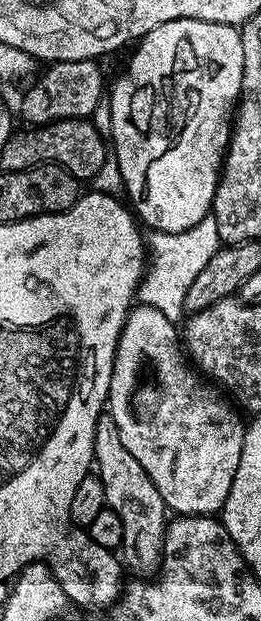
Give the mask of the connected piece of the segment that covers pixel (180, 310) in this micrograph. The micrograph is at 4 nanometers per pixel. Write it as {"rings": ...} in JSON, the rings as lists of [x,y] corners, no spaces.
{"rings":[[[212,214],[205,216],[201,222],[195,222],[191,230],[150,231],[147,236],[147,267],[141,277],[141,285],[137,287],[136,299],[142,305],[155,307],[164,317],[174,322],[180,321],[186,315],[187,289],[221,247],[223,245],[219,238],[219,226],[215,226]]]}

